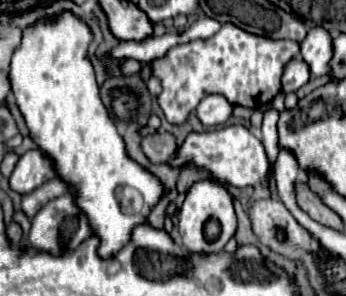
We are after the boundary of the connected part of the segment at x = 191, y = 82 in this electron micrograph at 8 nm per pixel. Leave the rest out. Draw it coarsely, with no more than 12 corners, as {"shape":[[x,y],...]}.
{"shape":[[232,22],[154,60],[168,122],[210,94],[262,106],[298,52]]}

